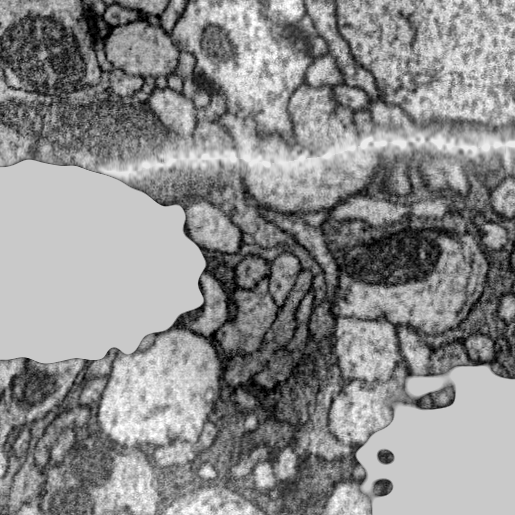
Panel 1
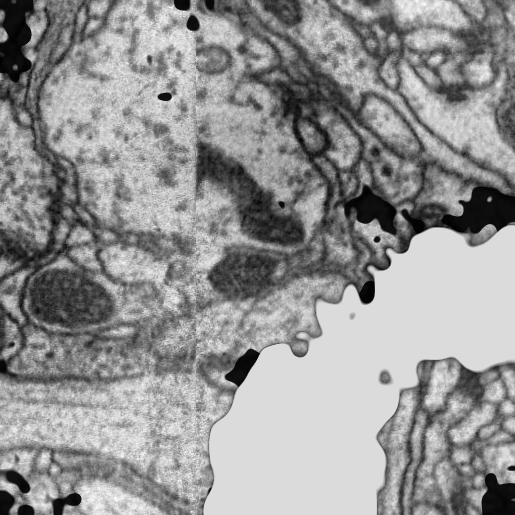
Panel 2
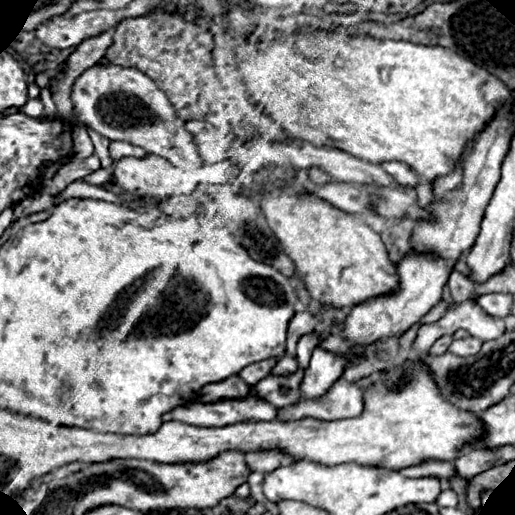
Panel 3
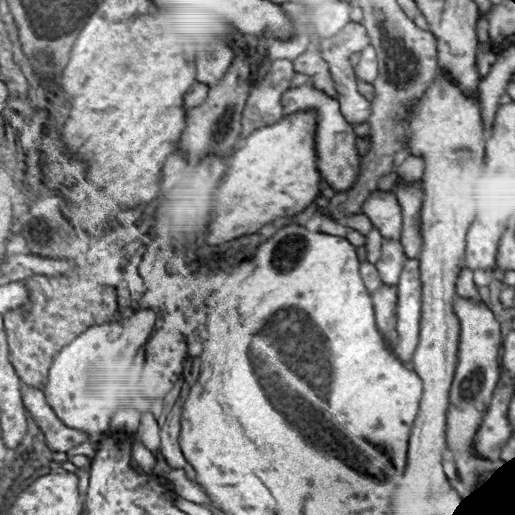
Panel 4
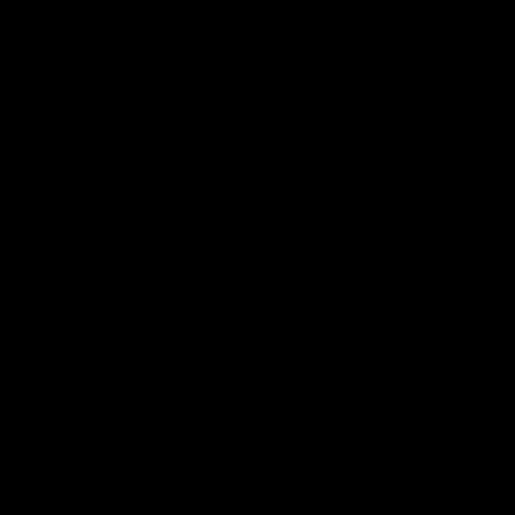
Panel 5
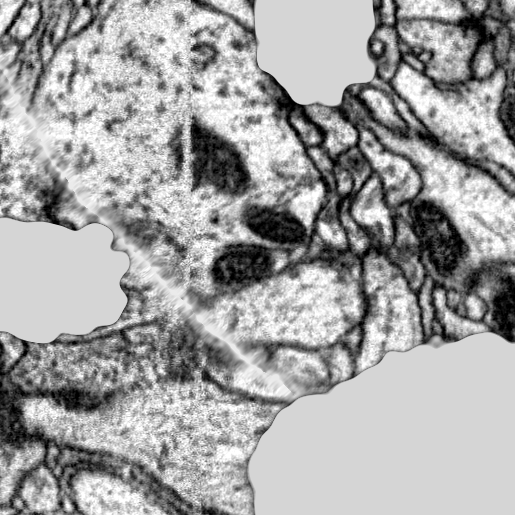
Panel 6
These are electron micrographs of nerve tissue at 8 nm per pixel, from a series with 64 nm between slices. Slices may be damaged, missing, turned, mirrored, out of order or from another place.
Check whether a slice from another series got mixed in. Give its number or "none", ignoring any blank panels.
1

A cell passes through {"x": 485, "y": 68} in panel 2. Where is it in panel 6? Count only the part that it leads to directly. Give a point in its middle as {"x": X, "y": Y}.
{"x": 483, "y": 65}

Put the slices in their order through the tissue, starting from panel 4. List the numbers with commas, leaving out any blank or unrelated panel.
4, 3, 6, 2

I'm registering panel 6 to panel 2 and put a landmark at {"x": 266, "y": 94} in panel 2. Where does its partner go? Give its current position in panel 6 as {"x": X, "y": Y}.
{"x": 261, "y": 88}

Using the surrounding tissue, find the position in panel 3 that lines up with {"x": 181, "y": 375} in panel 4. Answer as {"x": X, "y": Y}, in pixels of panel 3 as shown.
{"x": 131, "y": 196}

